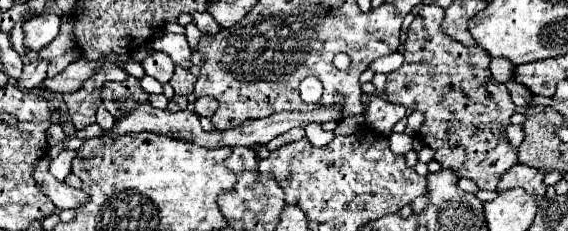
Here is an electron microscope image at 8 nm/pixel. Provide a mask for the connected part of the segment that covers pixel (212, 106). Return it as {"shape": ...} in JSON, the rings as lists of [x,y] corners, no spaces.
{"shape":[[[201,96],[195,100],[195,112],[199,116],[213,116],[217,110],[217,100],[213,96]]]}

